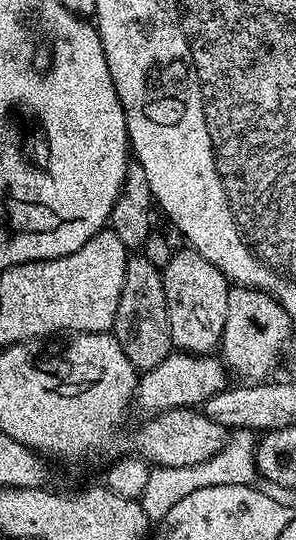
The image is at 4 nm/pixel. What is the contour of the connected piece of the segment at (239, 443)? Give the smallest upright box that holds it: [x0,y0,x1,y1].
[138,429,257,523]

